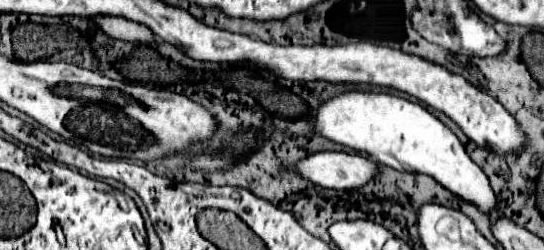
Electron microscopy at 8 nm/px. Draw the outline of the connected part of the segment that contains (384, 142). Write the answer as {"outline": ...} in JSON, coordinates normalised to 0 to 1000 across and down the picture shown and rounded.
{"outline":[[[642,364],[590,412],[579,532],[660,612],[675,612],[719,676],[789,700],[833,780],[873,820],[884,852],[899,860],[903,876],[917,868],[914,788],[895,700],[862,636],[855,588],[840,564],[825,508],[759,404],[708,372]]]}

